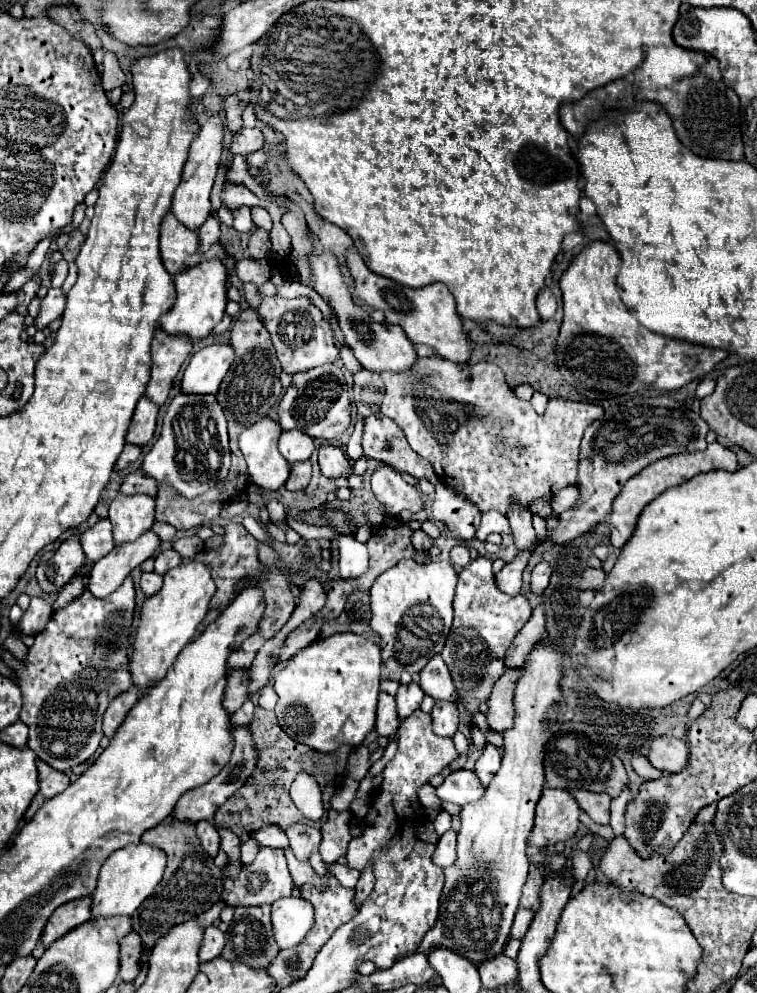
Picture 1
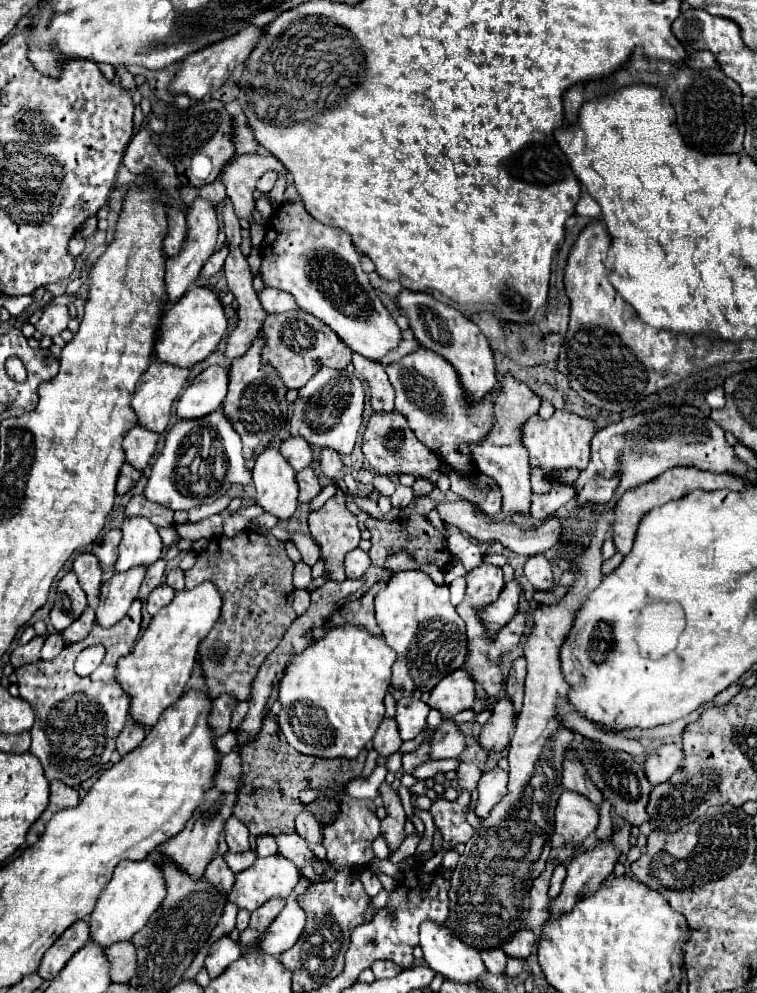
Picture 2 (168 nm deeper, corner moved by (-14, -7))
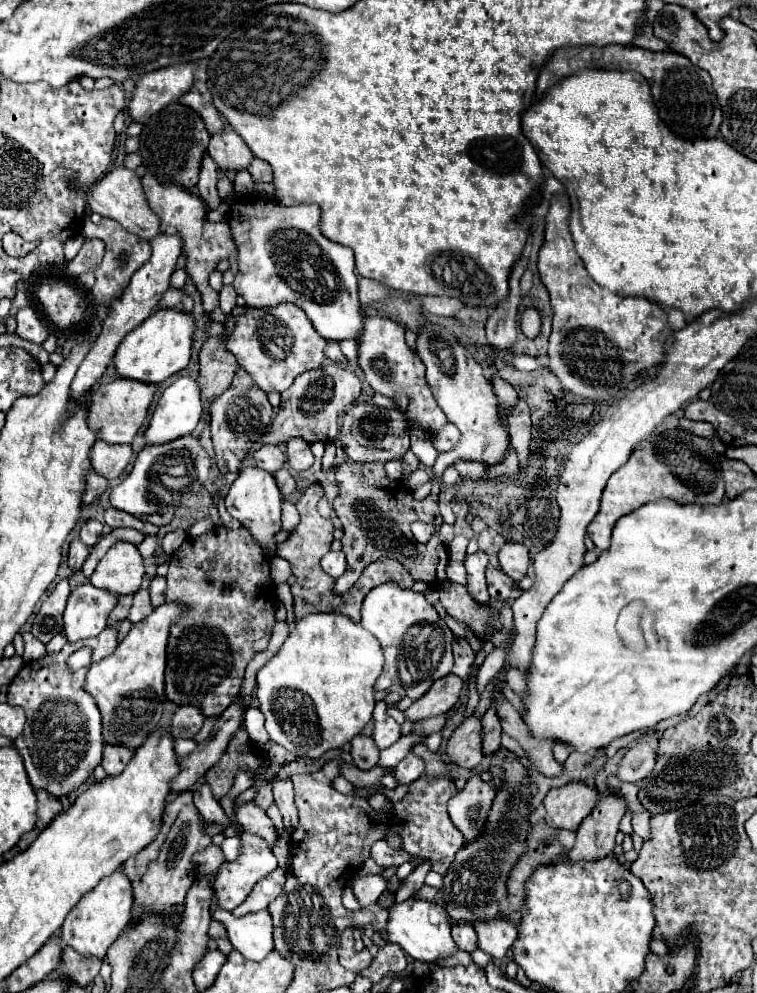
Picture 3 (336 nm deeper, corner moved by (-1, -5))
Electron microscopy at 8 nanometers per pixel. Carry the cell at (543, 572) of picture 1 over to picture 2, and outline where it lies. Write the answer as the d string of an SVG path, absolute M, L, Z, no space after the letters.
M543 554L531 556L527 560L527 564L525 564L525 576L529 578L529 582L537 590L551 590L551 588L555 588L551 564L549 564L549 560Z

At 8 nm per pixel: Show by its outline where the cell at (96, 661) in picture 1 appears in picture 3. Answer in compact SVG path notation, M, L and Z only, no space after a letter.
M106 628L96 638L66 644L58 654L48 654L40 660L24 664L18 676L8 686L8 704L20 706L26 712L24 732L16 738L14 746L24 758L26 774L34 790L46 790L56 798L70 796L94 772L102 760L102 716L94 698L84 692L88 668L76 672L68 670L68 656L82 646L92 648L94 662L110 656L118 646L118 628Z

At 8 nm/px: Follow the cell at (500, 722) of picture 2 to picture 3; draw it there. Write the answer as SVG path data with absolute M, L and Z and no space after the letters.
M474 716L466 718L446 742L446 754L450 756L448 762L468 770L476 768L484 756L480 748L480 732L482 732L480 720Z

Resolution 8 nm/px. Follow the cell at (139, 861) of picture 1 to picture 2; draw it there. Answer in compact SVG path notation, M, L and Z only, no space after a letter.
M145 858L139 862L131 862L131 860L119 862L111 882L99 896L97 906L89 916L91 940L95 940L101 946L111 946L113 942L119 942L119 940L131 940L131 936L139 932L149 920L149 916L161 906L165 896L167 896L167 890L163 882L163 870L155 866L155 860Z

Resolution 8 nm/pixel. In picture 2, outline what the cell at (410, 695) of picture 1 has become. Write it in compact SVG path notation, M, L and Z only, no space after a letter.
M409 696L409 698L399 698L399 700L397 700L395 720L397 720L397 724L399 724L401 740L413 740L415 736L421 734L421 730L425 728L429 710L431 710L431 708L429 708L423 700L417 700L417 698L413 698L413 696Z

